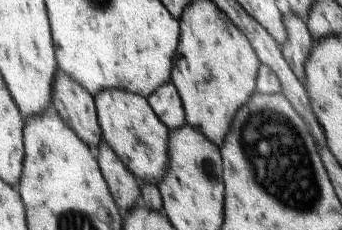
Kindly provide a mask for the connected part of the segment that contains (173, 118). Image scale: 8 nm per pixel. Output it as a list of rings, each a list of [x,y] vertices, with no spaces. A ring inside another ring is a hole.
[[[173,82],[163,84],[146,97],[155,115],[167,129],[174,130],[186,124],[184,107]]]

